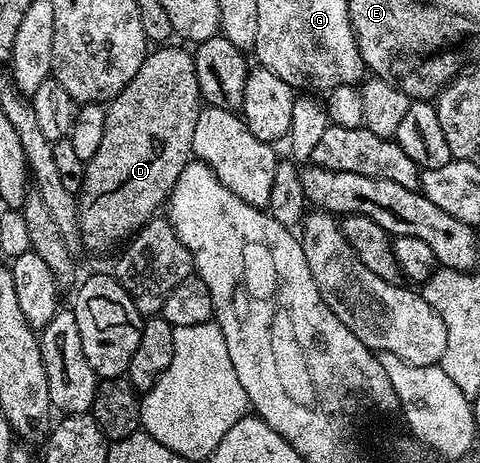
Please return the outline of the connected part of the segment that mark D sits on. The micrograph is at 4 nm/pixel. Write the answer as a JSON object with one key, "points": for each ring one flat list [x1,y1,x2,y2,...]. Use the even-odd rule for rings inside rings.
{"points":[[166,43,161,47,155,48,155,51,147,52,144,63,140,63,140,71,136,71,136,75,132,75,132,83,128,83,128,87,124,87,124,91,120,91,109,102,106,109,106,122,104,123,104,139,100,139,100,148,96,151,96,155,91,161,86,162,86,174,84,175,82,190,78,197,78,230,82,233,82,244,88,250,90,249,110,249,117,241,125,242,138,232,134,223,147,225,153,221,158,209,167,204,170,200,170,193,176,187,176,179,180,175,180,171,184,171,184,167,192,160,194,148,192,147,192,131,196,131,196,119,198,112,204,107,202,96,200,95,200,87,196,83,196,63,194,62,194,54,189,48,177,49,174,43]]}

